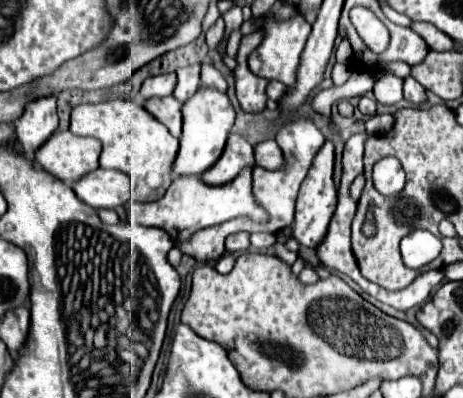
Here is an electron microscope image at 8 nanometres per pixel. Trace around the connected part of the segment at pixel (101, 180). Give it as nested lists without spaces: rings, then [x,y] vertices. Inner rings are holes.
[[[98,168],[74,184],[76,196],[92,208],[124,206],[134,191],[135,183],[124,172]]]

